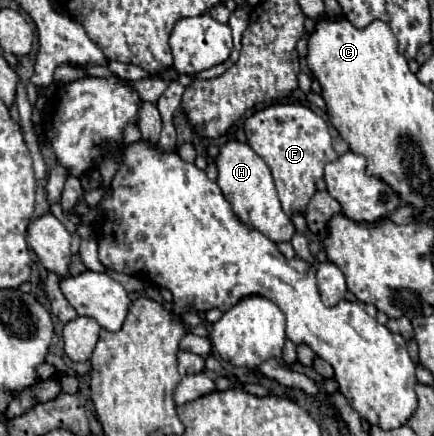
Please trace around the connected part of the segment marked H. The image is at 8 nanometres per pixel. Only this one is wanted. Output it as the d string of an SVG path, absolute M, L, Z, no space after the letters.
M234 140L222 146L216 164L218 164L218 186L224 192L226 200L232 204L232 210L238 216L238 220L248 228L262 232L276 244L290 242L290 238L294 236L294 224L280 206L270 168L264 164L264 160L260 160L260 156L256 156L256 152L248 144Z

